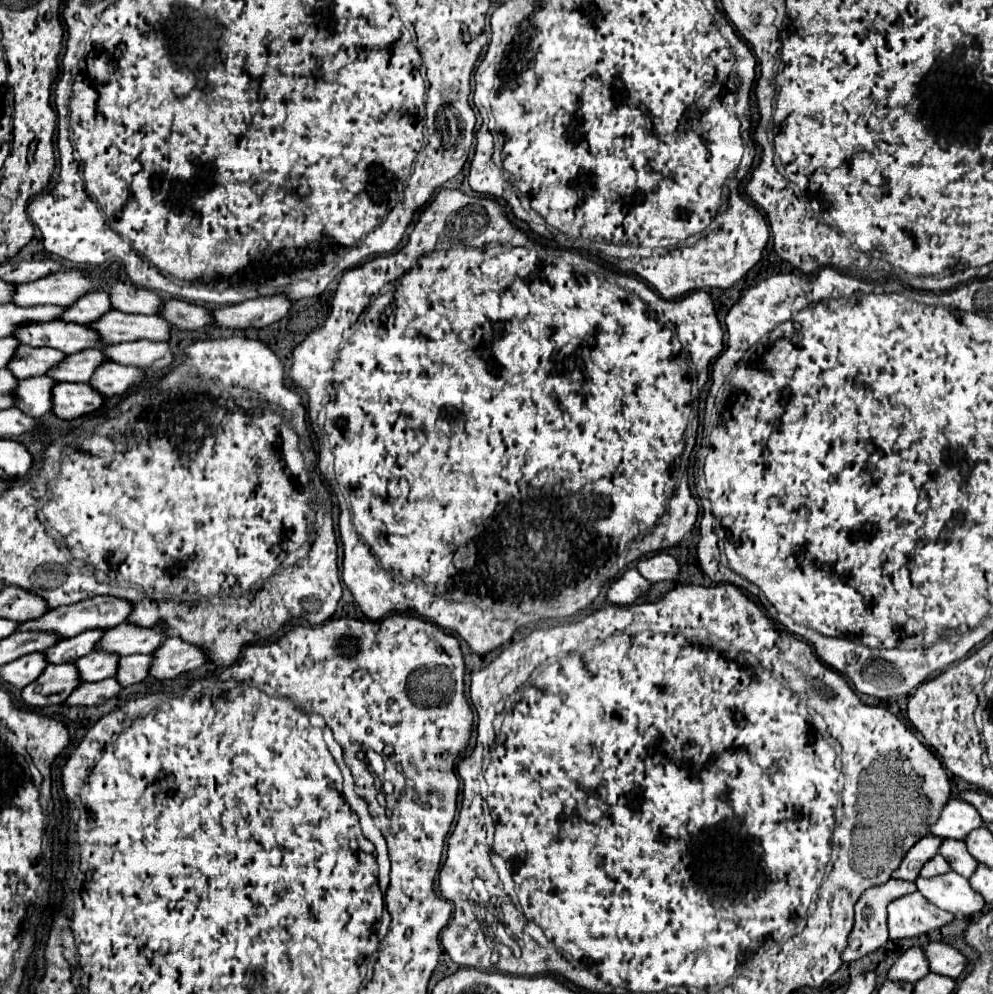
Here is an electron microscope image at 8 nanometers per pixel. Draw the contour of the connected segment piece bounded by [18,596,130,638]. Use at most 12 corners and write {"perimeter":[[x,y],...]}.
{"perimeter":[[110,596],[62,606],[20,630],[76,636],[126,620],[130,606]]}

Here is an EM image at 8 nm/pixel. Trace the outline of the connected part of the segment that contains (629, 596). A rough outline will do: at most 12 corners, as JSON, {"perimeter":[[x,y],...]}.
{"perimeter":[[630,568],[610,584],[606,598],[628,606],[650,590],[650,582]]}

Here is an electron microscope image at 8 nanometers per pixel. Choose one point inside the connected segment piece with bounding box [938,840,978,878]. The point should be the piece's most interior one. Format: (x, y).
(954, 852)

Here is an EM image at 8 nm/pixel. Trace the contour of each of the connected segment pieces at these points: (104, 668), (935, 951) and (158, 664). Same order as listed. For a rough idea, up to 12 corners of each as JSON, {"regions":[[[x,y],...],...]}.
{"regions":[[[90,652],[74,662],[82,682],[114,676],[118,658]],[[942,942],[924,948],[930,972],[958,978],[966,958]],[[166,638],[156,650],[148,676],[174,680],[206,662],[206,656]]]}

